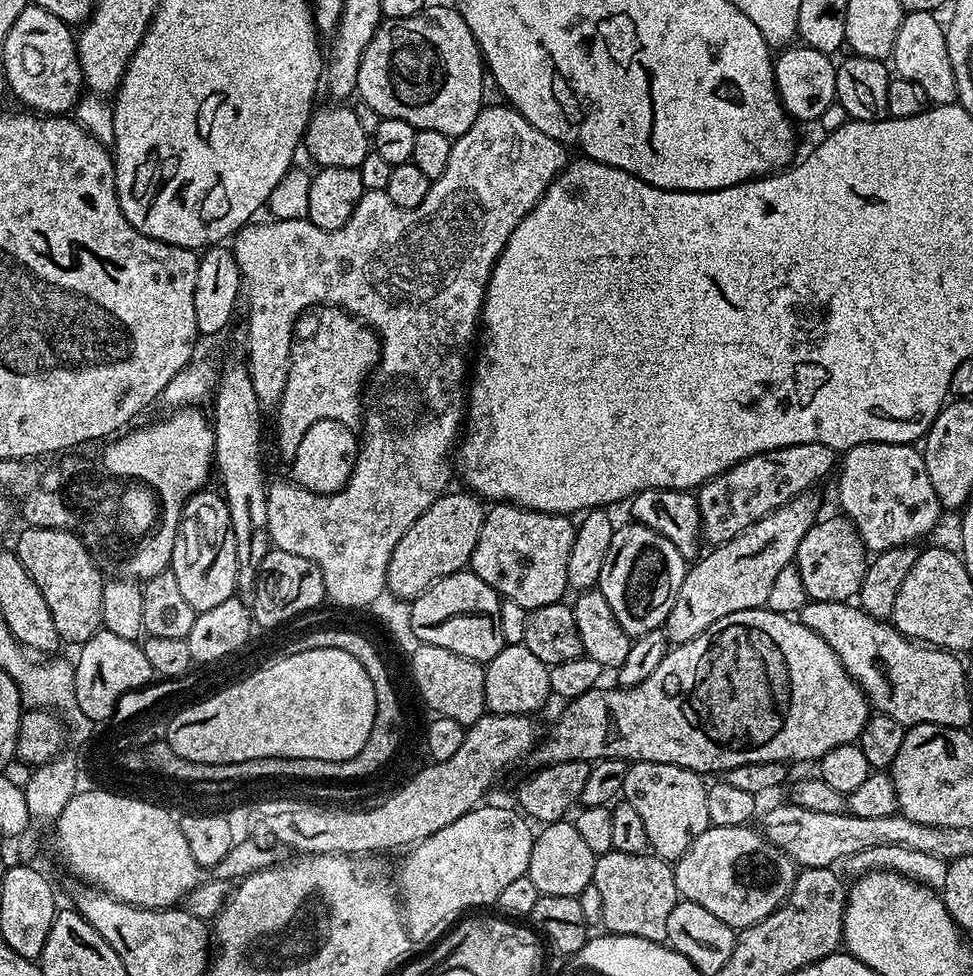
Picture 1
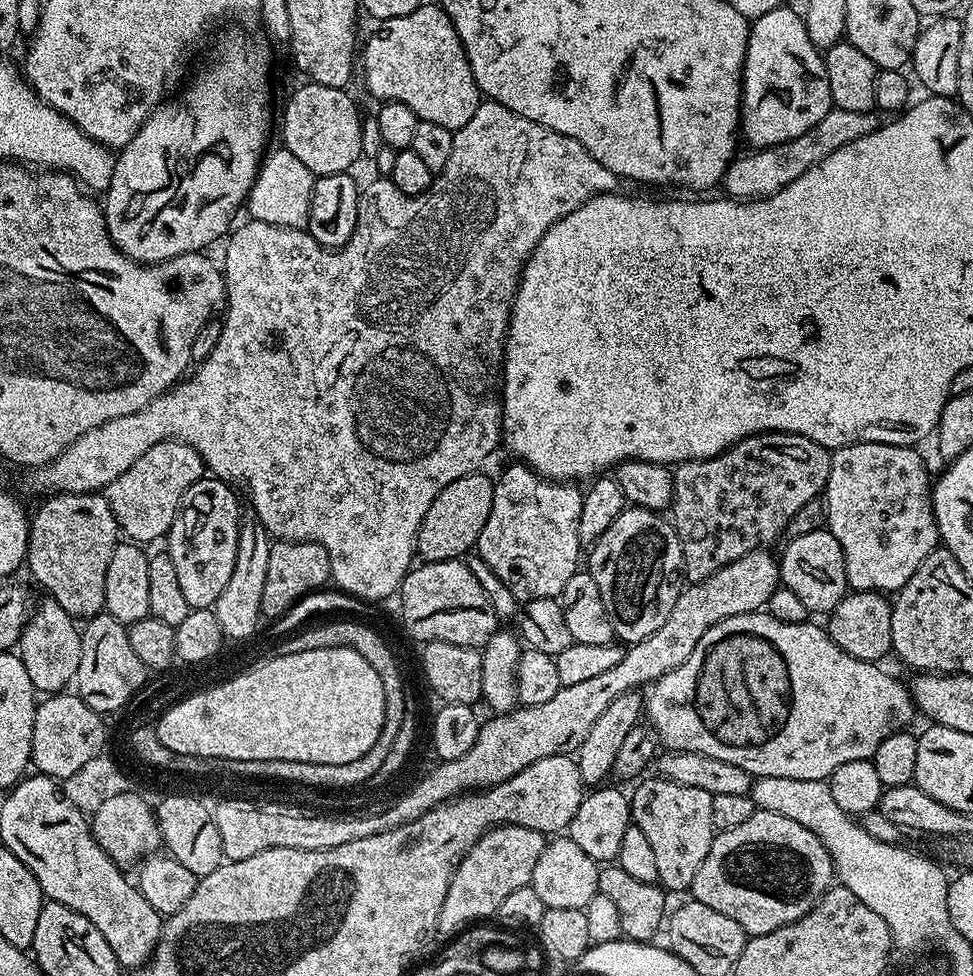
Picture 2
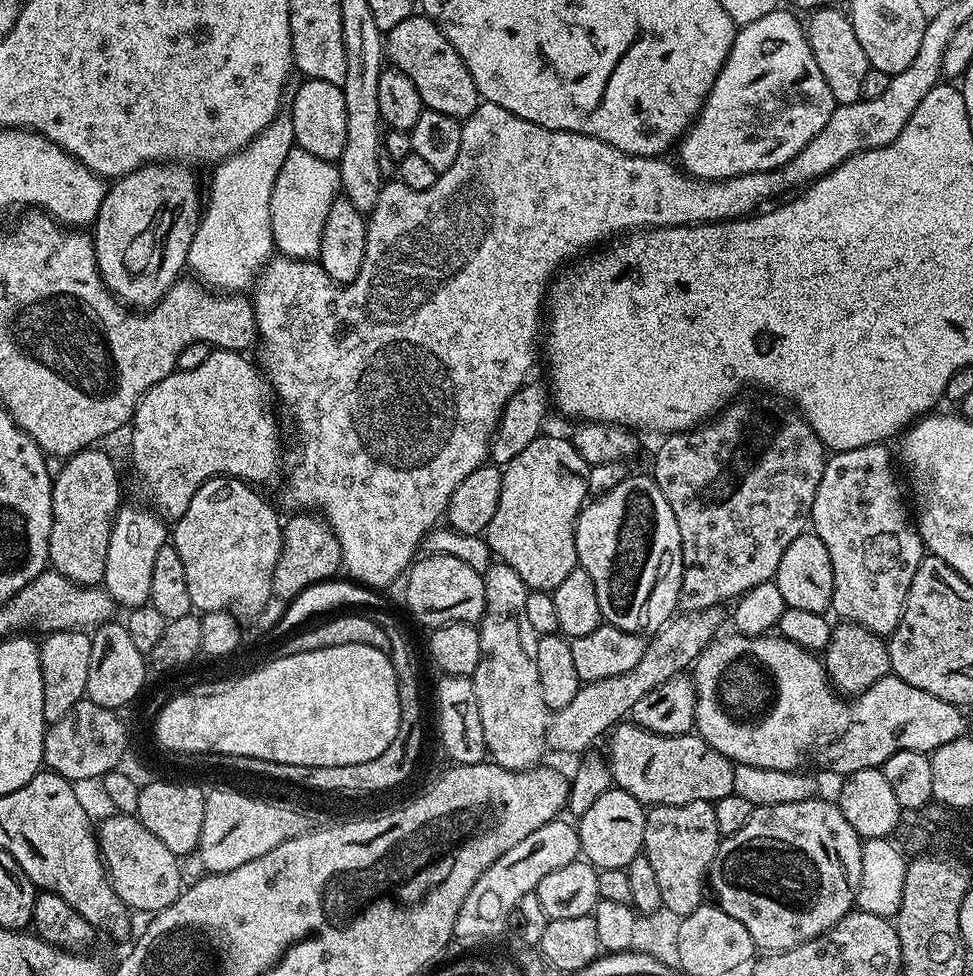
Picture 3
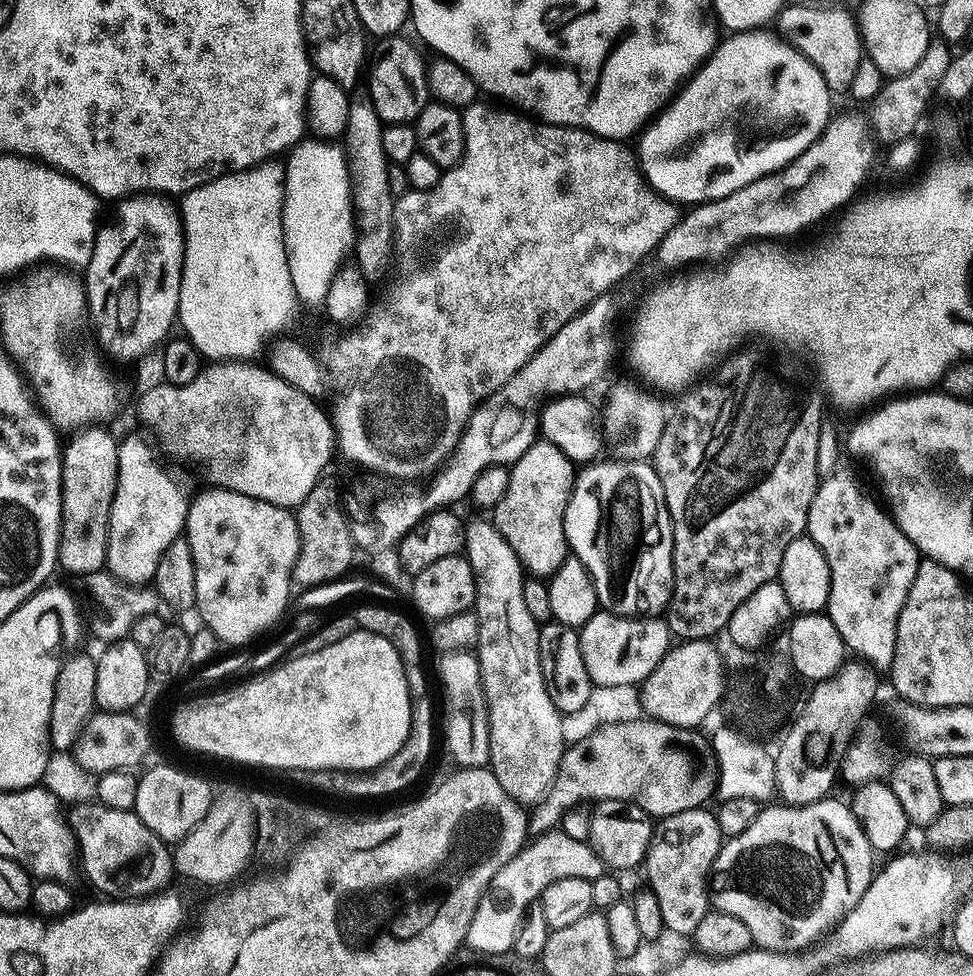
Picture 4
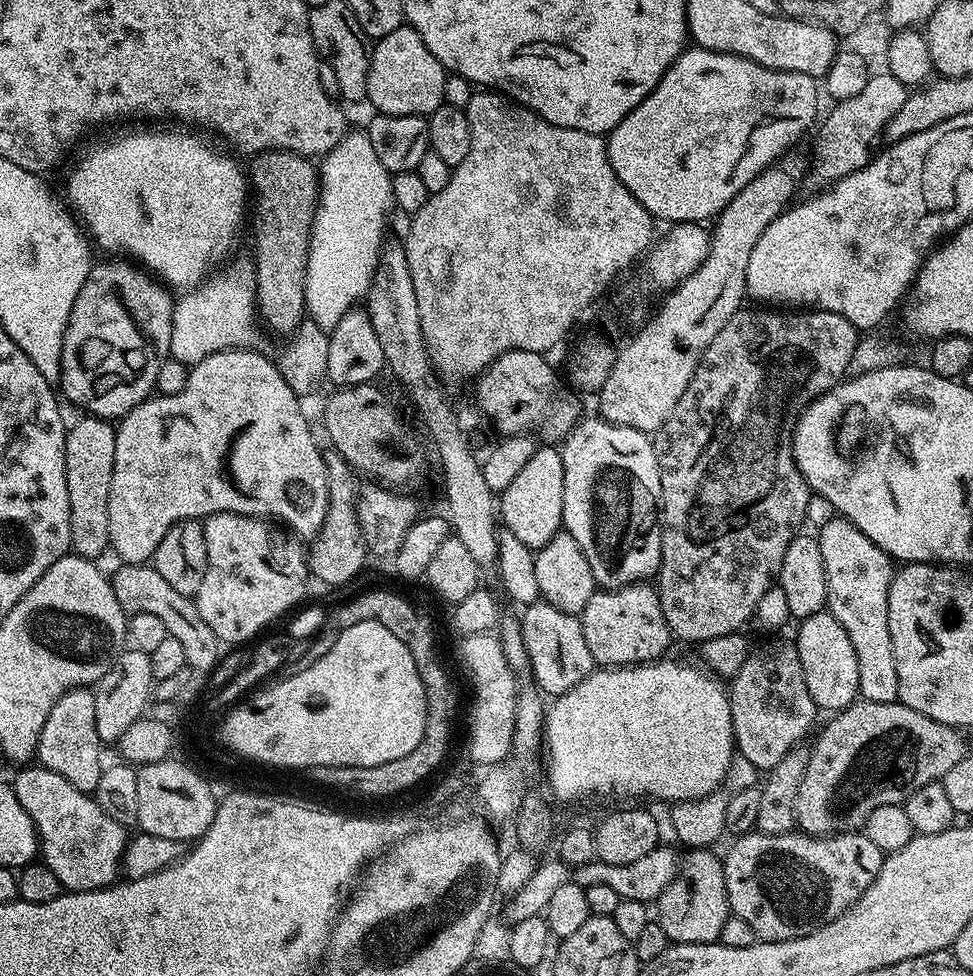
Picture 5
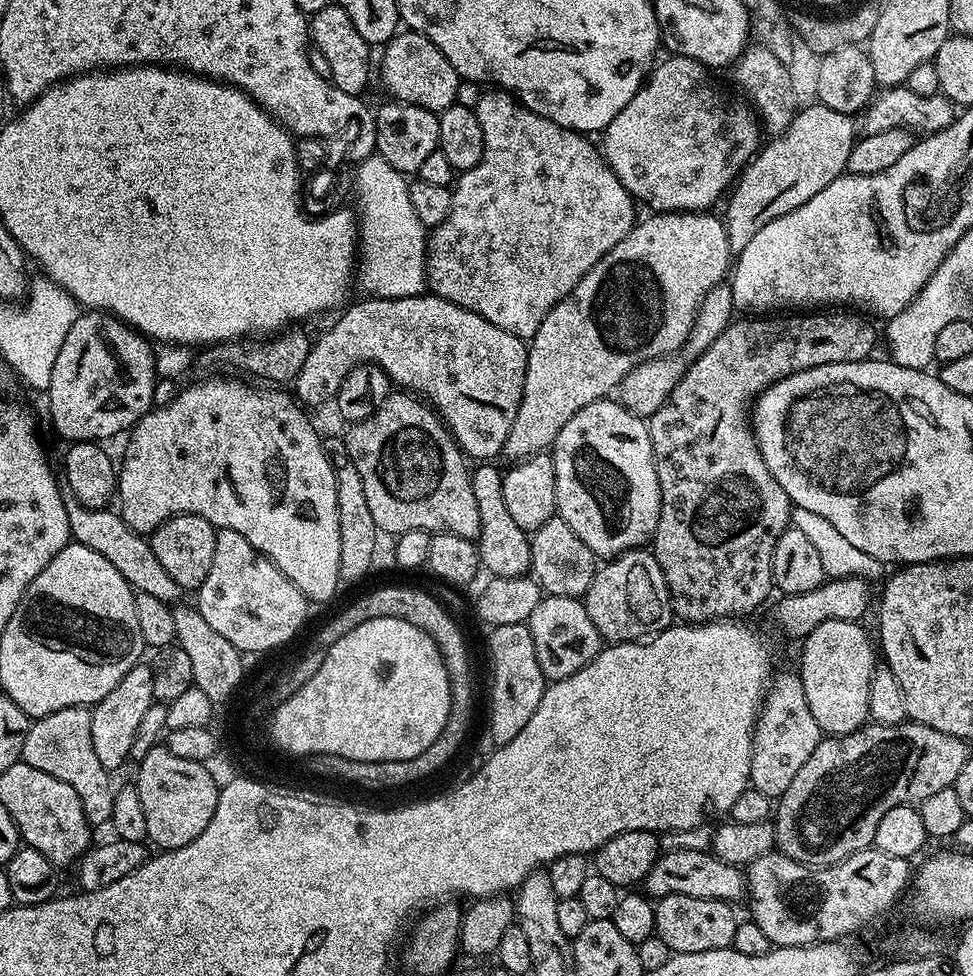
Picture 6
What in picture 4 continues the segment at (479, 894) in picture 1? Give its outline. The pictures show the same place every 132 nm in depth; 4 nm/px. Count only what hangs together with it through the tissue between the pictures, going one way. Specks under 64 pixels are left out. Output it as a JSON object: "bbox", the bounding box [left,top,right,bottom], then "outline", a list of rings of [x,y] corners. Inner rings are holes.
{"bbox":[466,830,605,954],"outline":[[[559,830],[531,839],[518,854],[514,854],[514,858],[510,858],[510,862],[506,862],[506,866],[502,866],[502,870],[498,870],[498,874],[494,874],[490,886],[478,902],[478,910],[474,910],[466,944],[486,954],[511,952],[516,931],[525,914],[539,901],[550,882],[558,882],[558,878],[586,878],[592,881],[605,875],[605,872],[602,858],[588,840],[570,838],[570,834]]]}

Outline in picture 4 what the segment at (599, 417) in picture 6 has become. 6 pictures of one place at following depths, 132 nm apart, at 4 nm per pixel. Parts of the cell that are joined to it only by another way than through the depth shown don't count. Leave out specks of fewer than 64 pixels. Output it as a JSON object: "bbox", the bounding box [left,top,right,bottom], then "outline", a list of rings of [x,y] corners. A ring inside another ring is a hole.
{"bbox":[564,458,674,616],"outline":[[[600,458],[595,462],[585,463],[577,471],[576,481],[572,484],[570,502],[564,511],[564,529],[566,530],[568,547],[571,555],[577,556],[582,562],[582,566],[586,566],[586,570],[594,582],[597,605],[603,611],[613,612],[619,616],[660,616],[672,601],[672,579],[674,578],[674,566],[672,565],[672,523],[670,522],[670,514],[666,510],[662,482],[651,463],[642,460],[622,460],[619,458],[611,458],[612,460],[604,459]]]}

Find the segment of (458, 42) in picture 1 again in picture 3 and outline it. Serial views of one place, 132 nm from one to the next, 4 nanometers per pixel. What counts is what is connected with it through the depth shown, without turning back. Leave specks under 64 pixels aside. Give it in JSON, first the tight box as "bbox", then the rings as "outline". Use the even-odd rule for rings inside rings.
{"bbox":[386,14,482,121],"outline":[[[423,14],[407,16],[386,33],[386,56],[391,67],[414,82],[425,108],[463,121],[482,102],[480,92],[474,86],[474,78],[470,78],[470,70],[466,70],[466,62],[462,62],[458,50],[450,46],[439,26]]]}

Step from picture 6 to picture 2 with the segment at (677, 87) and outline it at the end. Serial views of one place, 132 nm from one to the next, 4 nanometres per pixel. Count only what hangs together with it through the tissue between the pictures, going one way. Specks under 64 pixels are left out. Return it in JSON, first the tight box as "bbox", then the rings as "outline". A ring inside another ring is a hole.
{"bbox":[740,6,833,149],"outline":[[[787,6],[770,10],[755,17],[748,29],[748,49],[744,59],[742,81],[742,111],[740,127],[742,136],[749,140],[753,149],[778,146],[800,137],[812,126],[816,126],[833,107],[830,82],[821,51],[810,42],[804,19],[799,11]]]}

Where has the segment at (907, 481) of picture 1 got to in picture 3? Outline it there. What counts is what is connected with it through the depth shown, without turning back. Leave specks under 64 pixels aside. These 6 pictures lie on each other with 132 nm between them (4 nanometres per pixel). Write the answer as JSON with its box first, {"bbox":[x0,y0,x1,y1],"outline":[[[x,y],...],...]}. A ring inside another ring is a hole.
{"bbox":[810,443,926,638],"outline":[[[883,443],[867,444],[858,446],[854,450],[845,452],[832,452],[824,461],[822,470],[822,482],[818,482],[818,494],[814,494],[812,503],[812,514],[810,517],[811,531],[816,533],[818,538],[822,538],[822,543],[826,545],[826,550],[830,550],[830,566],[834,566],[834,594],[832,595],[831,611],[840,615],[841,621],[857,624],[866,630],[870,630],[875,636],[881,638],[891,637],[896,627],[900,625],[900,619],[904,613],[904,603],[910,590],[910,582],[914,582],[914,574],[918,570],[920,563],[924,561],[926,549],[920,540],[920,534],[915,523],[912,524],[904,517],[904,500],[900,497],[900,484],[896,481],[896,472],[892,469],[894,456],[887,452]]]}

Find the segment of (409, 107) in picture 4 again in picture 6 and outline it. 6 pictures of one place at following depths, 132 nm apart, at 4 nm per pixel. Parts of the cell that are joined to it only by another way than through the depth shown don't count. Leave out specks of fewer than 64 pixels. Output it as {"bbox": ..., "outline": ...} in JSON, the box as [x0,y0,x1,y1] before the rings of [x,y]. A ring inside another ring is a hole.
{"bbox":[378,30,460,113],"outline":[[[411,30],[397,31],[396,35],[383,45],[384,57],[379,57],[378,72],[384,75],[384,88],[393,101],[401,104],[422,106],[434,113],[445,112],[450,105],[456,103],[460,75],[450,66],[446,54],[430,42],[420,32]]]}

